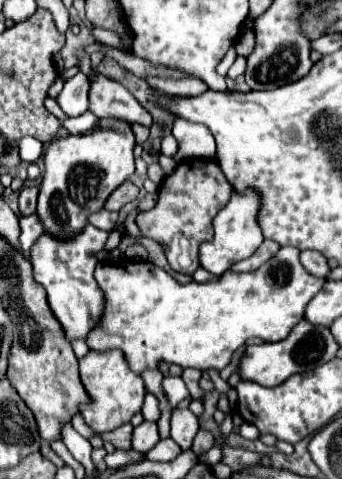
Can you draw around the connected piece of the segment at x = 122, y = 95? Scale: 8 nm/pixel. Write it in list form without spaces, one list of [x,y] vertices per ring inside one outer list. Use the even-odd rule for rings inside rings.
[[[96,76],[90,78],[90,112],[98,118],[118,118],[128,124],[152,126],[152,116],[138,104],[138,100],[118,82]]]

